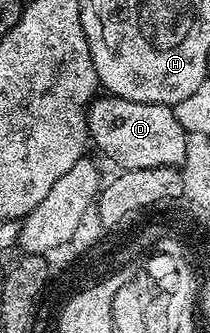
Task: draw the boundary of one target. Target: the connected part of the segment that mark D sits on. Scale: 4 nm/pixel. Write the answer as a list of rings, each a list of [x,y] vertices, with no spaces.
[[[97,96],[88,107],[88,135],[91,144],[96,144],[121,170],[180,167],[188,159],[190,134],[176,118],[171,105]]]

